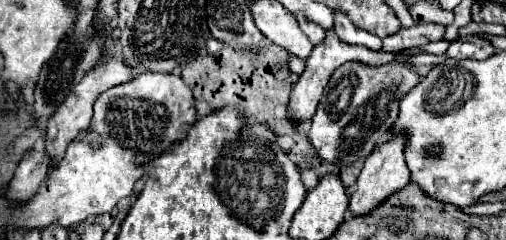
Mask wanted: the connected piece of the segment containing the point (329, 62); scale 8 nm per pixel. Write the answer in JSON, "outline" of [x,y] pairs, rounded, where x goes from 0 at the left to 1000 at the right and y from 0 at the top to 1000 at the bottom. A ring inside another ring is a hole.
{"outline":[[[644,125],[644,158],[640,158],[640,175],[617,200],[613,233],[605,242],[605,283],[601,283],[601,300],[593,308],[593,333],[577,358],[573,417],[569,417],[569,475],[565,475],[565,492],[577,500],[577,508],[585,508],[585,517],[597,517],[597,508],[613,500],[613,492],[621,483],[621,458],[625,458],[625,442],[628,442],[628,425],[632,425],[632,400],[636,400],[636,383],[640,383],[640,367],[644,367],[652,317],[656,317],[660,292],[664,292],[672,267],[680,267],[680,258],[704,250],[704,258],[715,258],[715,267],[747,275],[747,267],[763,267],[763,258],[771,258],[771,250],[779,250],[779,242],[792,233],[794,225],[824,225],[838,217],[872,229],[883,213],[889,179],[891,171],[872,167],[846,179],[838,192],[810,200],[810,208],[798,208],[798,217],[771,225],[771,217],[759,217],[759,208],[739,217],[739,208],[727,208],[727,200],[719,200],[719,192],[700,192],[700,183],[676,175],[676,167],[668,158],[668,142],[660,142],[660,125]]]}

